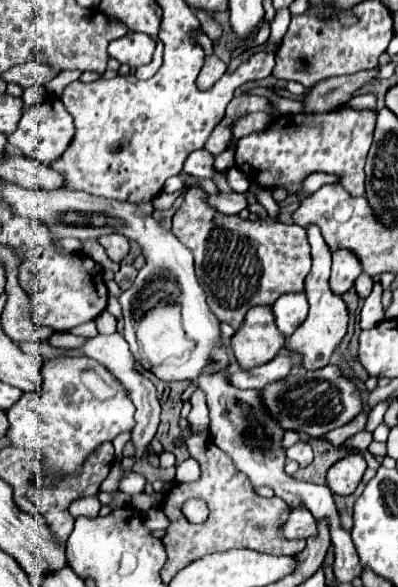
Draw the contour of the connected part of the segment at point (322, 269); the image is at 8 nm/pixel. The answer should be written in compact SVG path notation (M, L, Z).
M315 224L307 226L307 238L309 238L311 256L313 256L313 268L311 268L311 274L307 276L307 282L305 282L305 294L307 294L307 300L309 300L309 314L307 314L305 322L287 340L287 348L299 350L299 354L303 354L303 366L307 370L317 370L317 368L323 368L323 366L329 364L331 352L335 350L335 346L341 342L341 338L347 332L349 316L347 316L345 302L329 286L331 250L327 248L327 242L323 240L321 230Z

